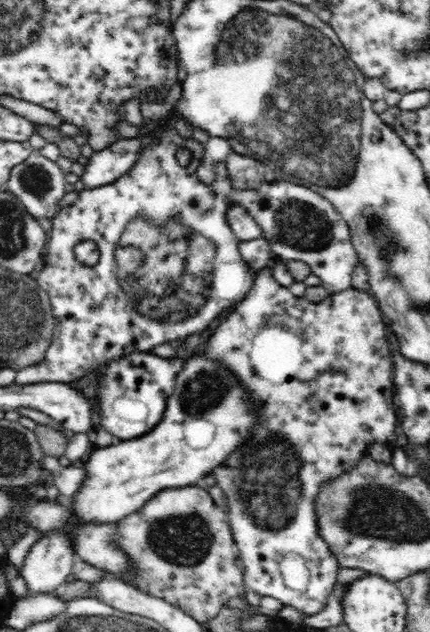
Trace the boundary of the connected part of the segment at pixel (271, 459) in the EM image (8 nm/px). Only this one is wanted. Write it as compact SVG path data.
M265 267L255 272L254 283L250 291L241 302L233 306L233 312L230 312L223 324L219 324L215 328L215 332L211 333L206 342L207 346L202 349L207 359L227 366L227 369L235 375L235 379L247 389L247 393L251 395L251 401L255 403L255 407L261 410L258 418L259 422L255 424L249 442L245 442L243 448L237 448L235 452L231 452L231 456L221 466L217 466L213 470L217 486L227 496L227 511L225 513L228 516L233 540L239 551L238 558L242 562L244 586L251 591L255 591L261 597L271 596L271 598L276 598L283 605L293 606L303 614L313 616L321 612L321 609L326 605L330 592L334 590L334 586L337 583L337 572L339 572L340 567L337 556L333 555L333 551L327 546L327 541L323 540L323 537L319 535L317 514L315 514L315 498L317 498L319 490L333 478L341 476L343 472L353 470L359 464L359 460L368 454L367 448L369 448L369 444L379 442L379 444L387 445L391 452L393 449L398 448L396 443L401 435L398 431L399 416L394 397L393 349L387 343L388 334L385 318L379 310L376 298L370 292L349 288L338 292L333 297L327 296L325 302L322 301L317 304L307 300L304 296L295 296L289 290L289 287L284 287L279 281L275 280L275 277L271 275L270 268Z

